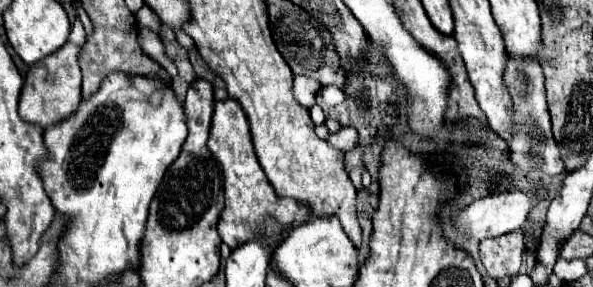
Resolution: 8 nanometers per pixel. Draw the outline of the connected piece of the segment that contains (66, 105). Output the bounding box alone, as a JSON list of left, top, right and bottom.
[18,43,82,129]

